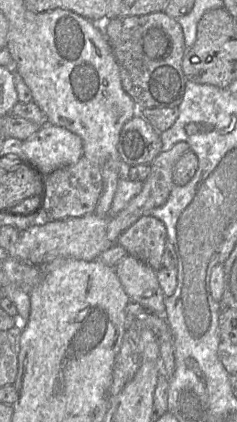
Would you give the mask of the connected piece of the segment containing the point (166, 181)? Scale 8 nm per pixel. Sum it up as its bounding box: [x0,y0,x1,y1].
[107,142,189,242]

